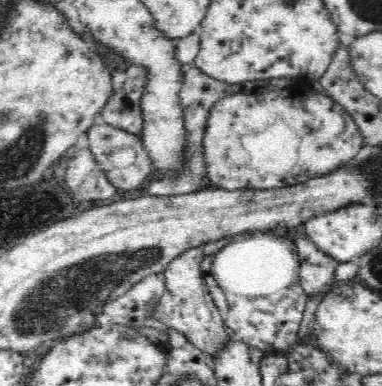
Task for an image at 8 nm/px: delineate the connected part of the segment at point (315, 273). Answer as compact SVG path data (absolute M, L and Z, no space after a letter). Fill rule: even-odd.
M292 234L290 236L292 242L298 246L298 258L299 258L299 280L304 289L304 292L308 296L316 296L316 294L322 294L324 297L337 283L335 275L339 262L328 256L328 254L322 254L318 246L314 242L310 241L306 234Z

